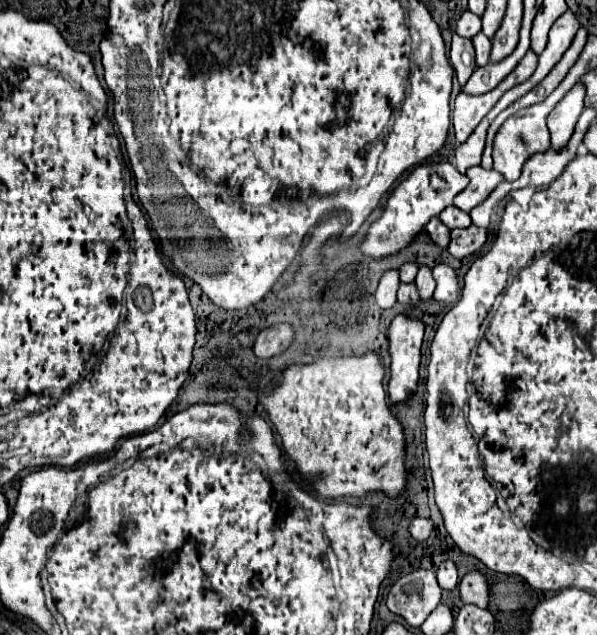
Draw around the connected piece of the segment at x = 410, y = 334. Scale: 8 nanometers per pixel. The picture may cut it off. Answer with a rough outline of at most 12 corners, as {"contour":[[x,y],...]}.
{"contour":[[423,323],[389,327],[389,399],[417,391]]}

